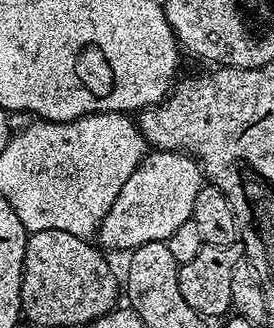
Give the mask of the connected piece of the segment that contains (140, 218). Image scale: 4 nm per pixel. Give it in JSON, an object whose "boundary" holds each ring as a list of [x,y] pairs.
{"boundary":[[[166,149],[146,152],[139,167],[131,175],[131,179],[127,179],[127,183],[123,183],[123,191],[119,191],[119,199],[115,199],[115,203],[111,203],[111,211],[107,211],[101,228],[95,234],[96,240],[106,250],[125,249],[124,251],[138,249],[140,245],[146,245],[152,241],[168,242],[170,235],[192,218],[195,195],[199,195],[202,184],[201,166],[188,153],[172,153]]]}

